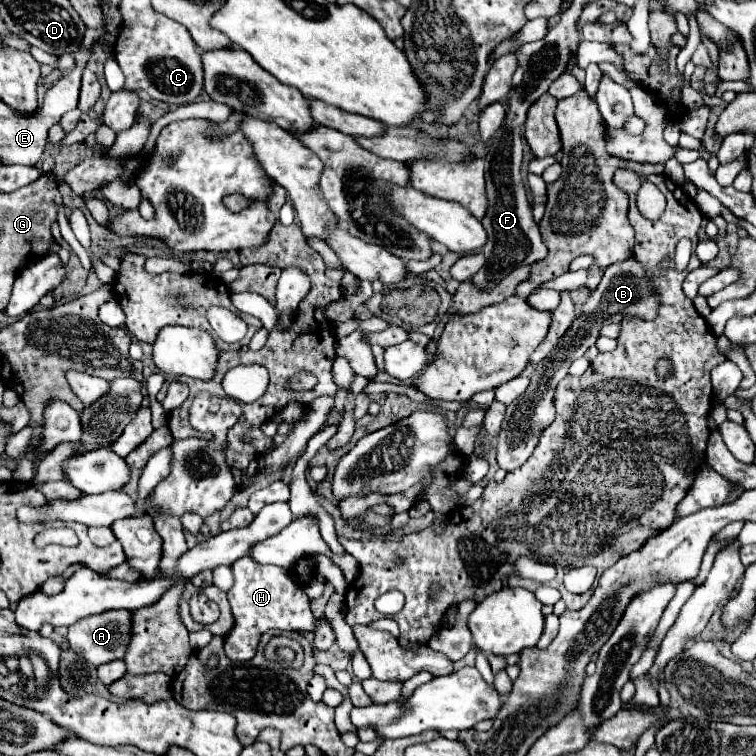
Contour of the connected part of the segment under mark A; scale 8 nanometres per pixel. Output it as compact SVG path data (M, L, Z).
M107 611L101 615L89 615L77 621L75 625L71 625L67 633L69 647L75 649L77 655L81 655L85 661L89 661L95 667L121 659L127 651L129 639L131 639L131 613L129 611Z

